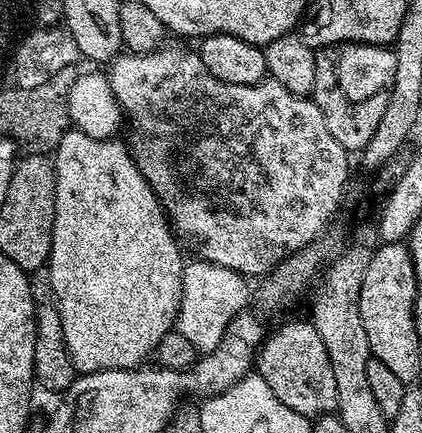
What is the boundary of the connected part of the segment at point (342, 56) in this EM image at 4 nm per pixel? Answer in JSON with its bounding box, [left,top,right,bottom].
[310,42,397,152]

